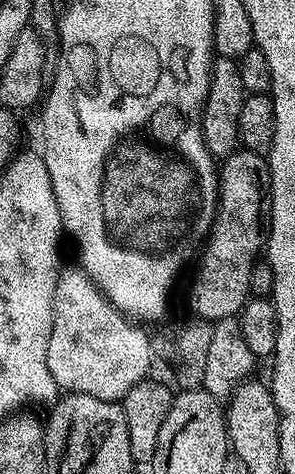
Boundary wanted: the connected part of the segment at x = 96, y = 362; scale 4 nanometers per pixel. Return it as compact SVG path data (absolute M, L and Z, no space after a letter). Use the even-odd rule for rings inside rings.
M73 264L60 271L55 284L53 297L53 327L51 340L47 344L47 368L51 368L51 376L55 380L58 391L65 394L82 394L95 396L95 400L107 400L120 403L135 384L146 381L150 377L149 369L153 366L153 346L149 338L136 326L138 323L127 316L116 302L109 297L87 271L80 265Z

